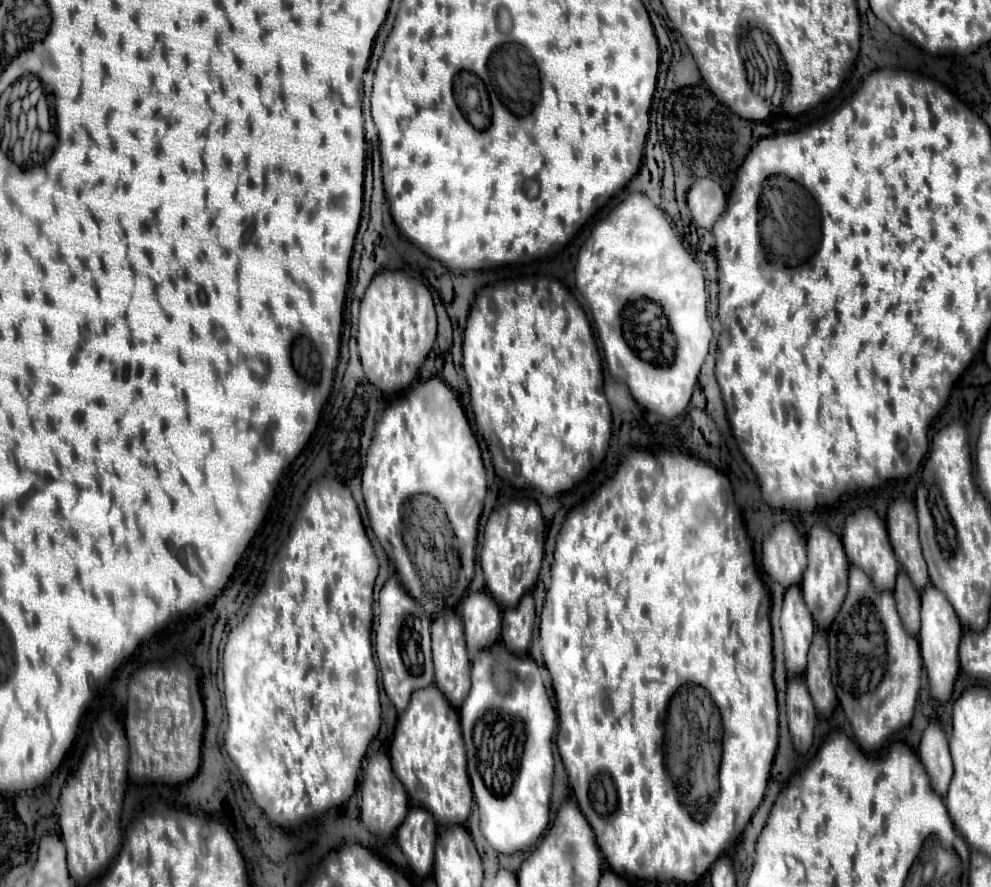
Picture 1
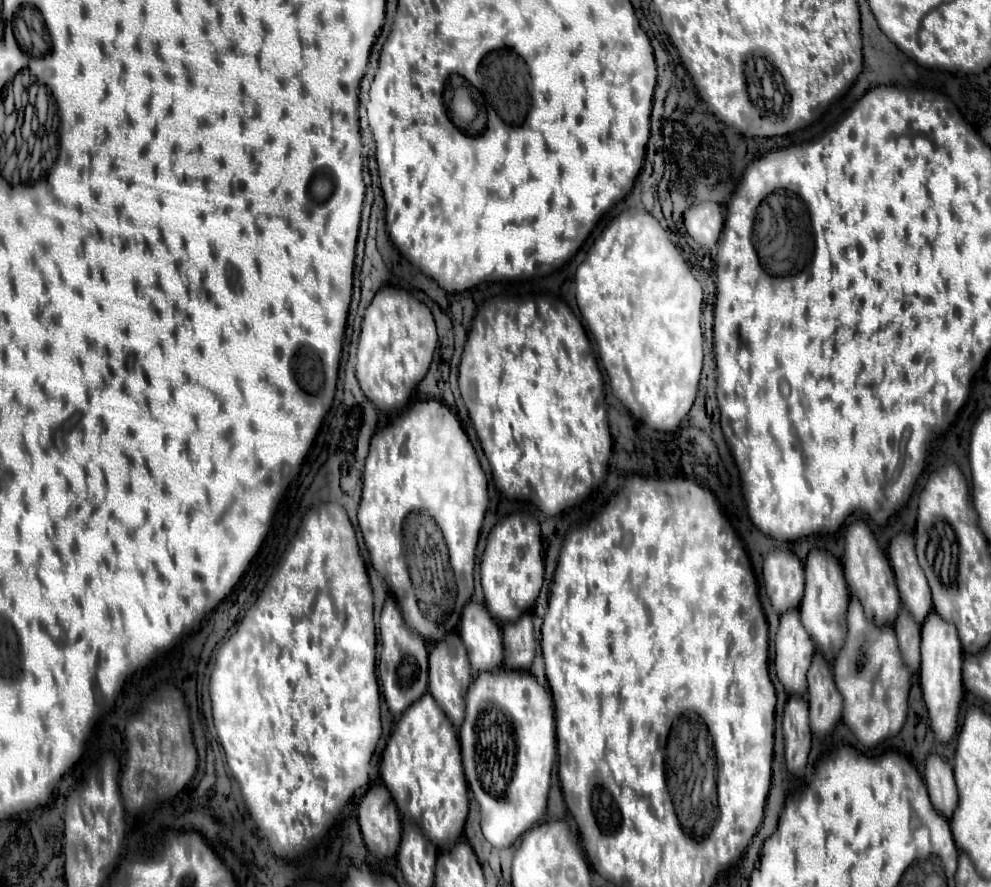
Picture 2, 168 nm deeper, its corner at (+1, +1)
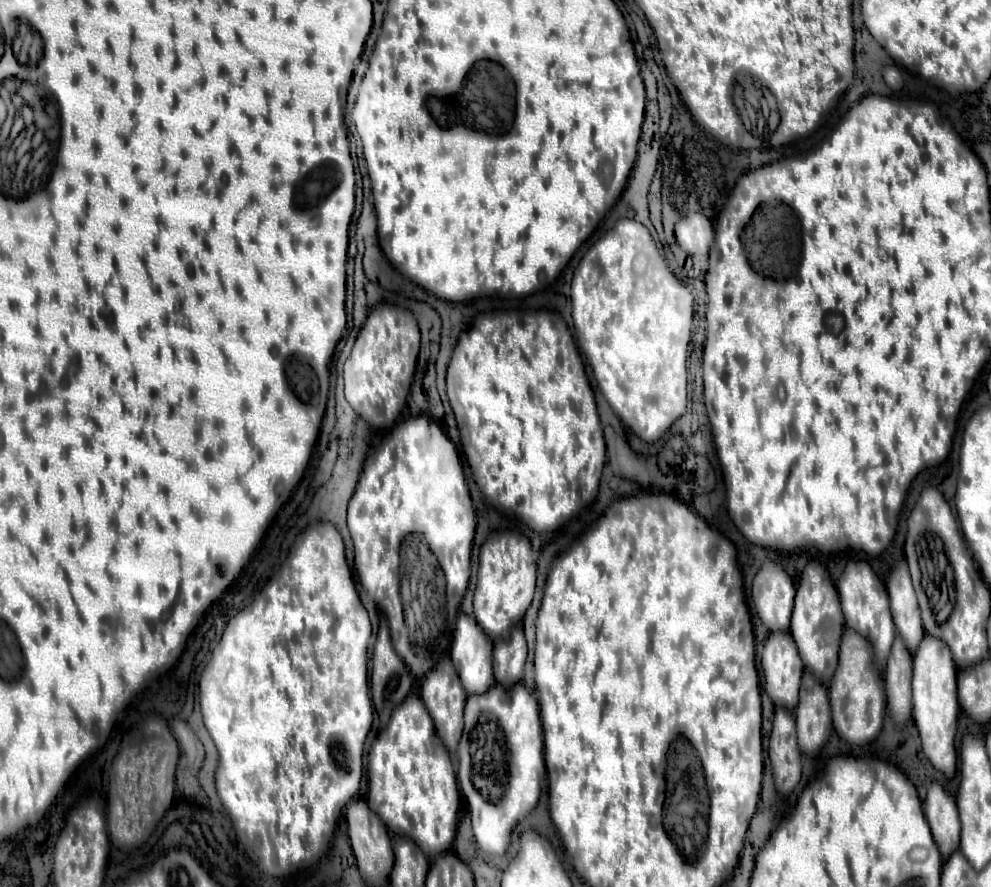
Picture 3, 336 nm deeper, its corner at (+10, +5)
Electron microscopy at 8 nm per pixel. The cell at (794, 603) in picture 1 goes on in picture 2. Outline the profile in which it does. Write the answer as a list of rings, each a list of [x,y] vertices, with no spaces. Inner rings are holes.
[[[785,612],[775,638],[775,672],[791,696],[807,694],[805,680],[813,654],[815,646],[801,624],[799,612]]]

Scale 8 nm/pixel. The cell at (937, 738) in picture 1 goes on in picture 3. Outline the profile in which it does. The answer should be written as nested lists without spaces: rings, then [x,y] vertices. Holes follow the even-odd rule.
[[[932,780],[928,786],[928,794],[924,800],[924,814],[942,856],[948,858],[958,848],[960,822],[956,816],[954,798],[946,792],[946,788],[938,780]]]

